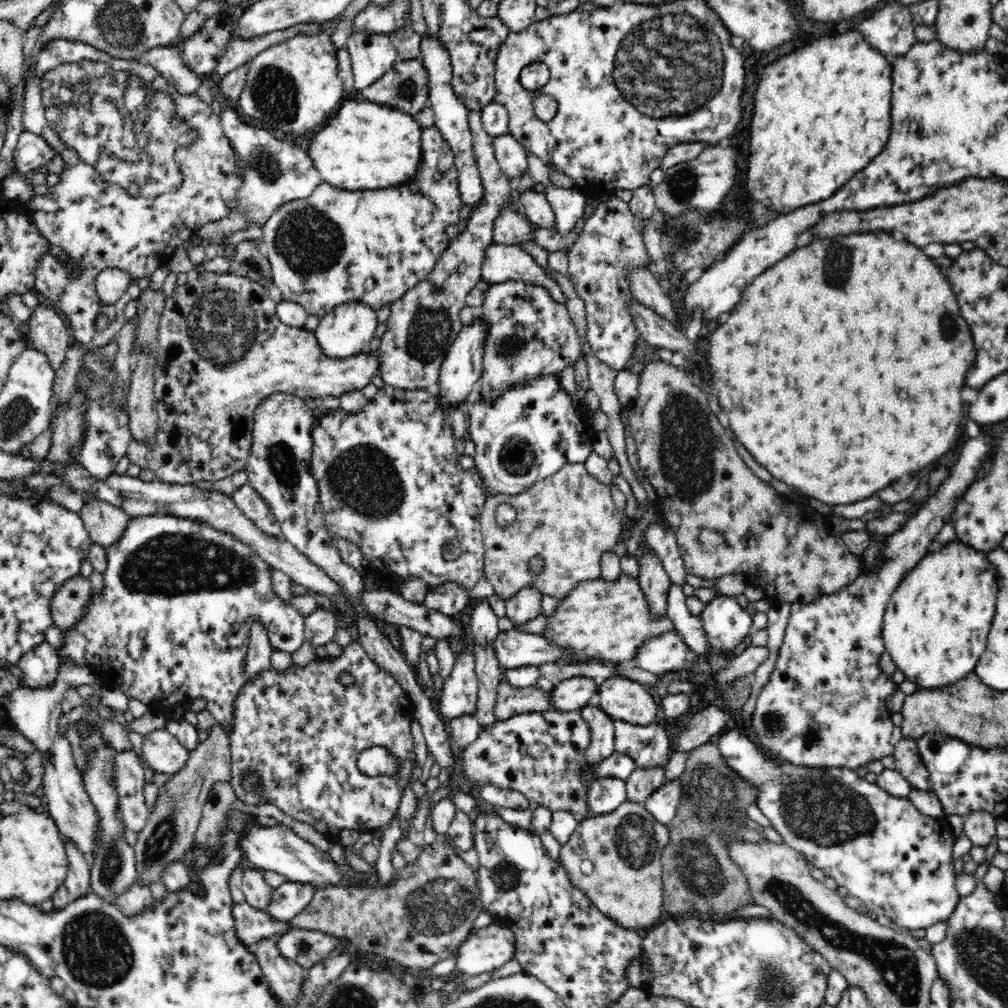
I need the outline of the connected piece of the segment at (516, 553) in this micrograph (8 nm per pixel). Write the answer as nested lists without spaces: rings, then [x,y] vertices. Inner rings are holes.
[[[585,463],[570,464],[539,480],[526,492],[514,495],[498,494],[485,500],[479,520],[484,547],[484,574],[494,585],[496,595],[501,600],[511,600],[520,589],[533,586],[543,596],[564,601],[578,584],[601,577],[601,558],[604,549],[612,549],[626,537],[626,516],[616,509],[611,495],[610,485],[598,482],[588,474]],[[500,504],[510,504],[516,512],[516,518],[508,526],[496,522],[496,510]],[[534,557],[544,559],[544,568],[537,577],[533,577],[529,562]]]

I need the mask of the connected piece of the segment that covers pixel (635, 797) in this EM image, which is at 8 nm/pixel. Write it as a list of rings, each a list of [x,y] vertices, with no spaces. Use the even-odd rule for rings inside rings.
[[[635,765],[634,770],[626,781],[627,798],[630,801],[644,802],[666,780],[666,765],[650,765],[640,767]]]

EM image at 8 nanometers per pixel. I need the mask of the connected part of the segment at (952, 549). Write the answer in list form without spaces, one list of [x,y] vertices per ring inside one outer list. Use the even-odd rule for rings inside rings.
[[[960,540],[946,543],[927,554],[892,593],[883,614],[882,641],[883,650],[896,670],[904,674],[905,680],[916,684],[918,689],[935,690],[961,682],[975,672],[993,624],[998,587],[994,567],[986,560],[986,554]]]

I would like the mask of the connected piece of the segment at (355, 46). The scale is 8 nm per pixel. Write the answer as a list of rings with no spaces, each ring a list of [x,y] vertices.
[[[350,32],[345,48],[351,56],[354,91],[359,94],[380,81],[400,60],[389,37],[382,33]]]

